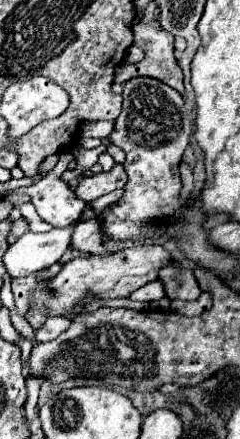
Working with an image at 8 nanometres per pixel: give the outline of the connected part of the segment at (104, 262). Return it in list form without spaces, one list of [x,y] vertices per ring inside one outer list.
[[[155,244],[131,246],[131,248],[123,248],[115,254],[105,254],[105,256],[73,258],[61,268],[61,272],[55,278],[51,278],[49,286],[55,290],[55,298],[49,302],[51,314],[67,316],[71,306],[79,298],[83,298],[87,290],[97,294],[99,298],[125,298],[133,290],[155,280],[159,276],[159,270],[165,266],[173,266],[173,258],[163,246],[155,246]]]

